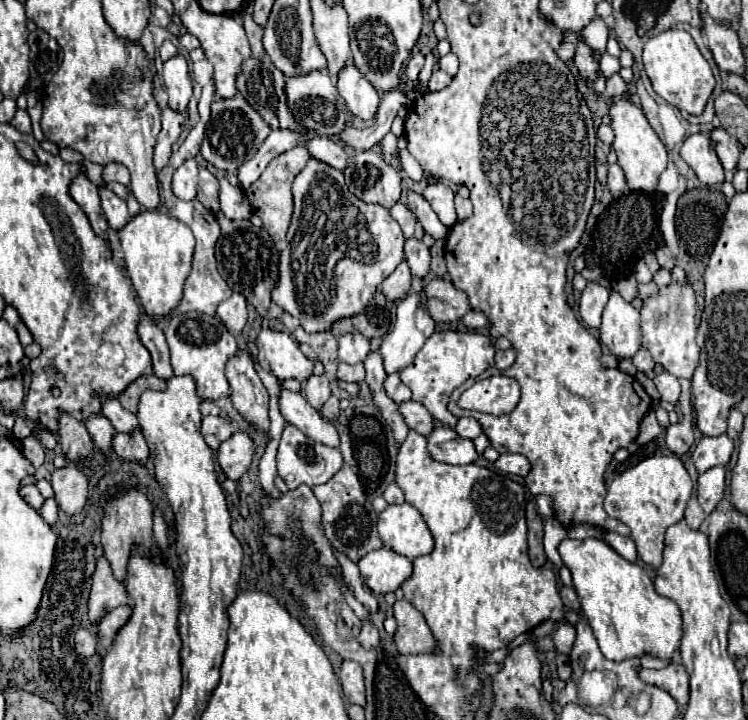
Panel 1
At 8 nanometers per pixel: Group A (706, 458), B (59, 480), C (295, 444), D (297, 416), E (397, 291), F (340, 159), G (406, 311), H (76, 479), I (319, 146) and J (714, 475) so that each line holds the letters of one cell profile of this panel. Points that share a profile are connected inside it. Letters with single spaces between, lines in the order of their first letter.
A
B H
C
D
E
F I
G
J

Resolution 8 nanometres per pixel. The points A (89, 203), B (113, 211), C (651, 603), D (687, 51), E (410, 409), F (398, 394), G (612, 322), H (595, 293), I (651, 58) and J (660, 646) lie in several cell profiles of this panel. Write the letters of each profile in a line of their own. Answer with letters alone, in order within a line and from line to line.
A
B
C J
D I
E
F
G
H

